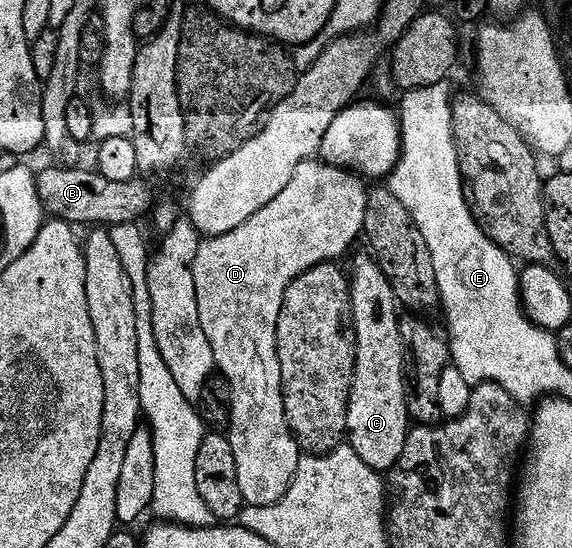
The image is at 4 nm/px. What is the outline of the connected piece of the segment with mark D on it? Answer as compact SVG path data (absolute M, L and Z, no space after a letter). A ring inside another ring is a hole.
M317 158L305 160L299 166L295 166L295 174L291 178L291 182L287 182L283 194L279 194L279 198L267 202L267 206L263 206L263 210L259 210L259 214L247 218L247 222L243 222L243 226L239 226L227 234L202 239L197 246L192 268L195 278L195 298L198 299L199 319L202 322L204 333L207 334L207 340L211 344L211 350L214 351L216 371L225 377L225 381L229 383L233 391L233 417L229 419L227 435L231 442L231 450L235 450L235 470L239 470L239 490L243 494L248 507L262 508L279 502L279 498L283 498L283 494L287 494L287 490L295 478L295 470L299 470L299 462L303 455L285 417L285 391L281 388L281 367L277 353L277 323L279 322L285 292L295 282L295 278L299 278L307 270L311 270L320 264L340 261L342 259L340 256L356 242L357 236L359 240L365 230L367 196L367 184L362 177L346 172L344 168L331 166Z

